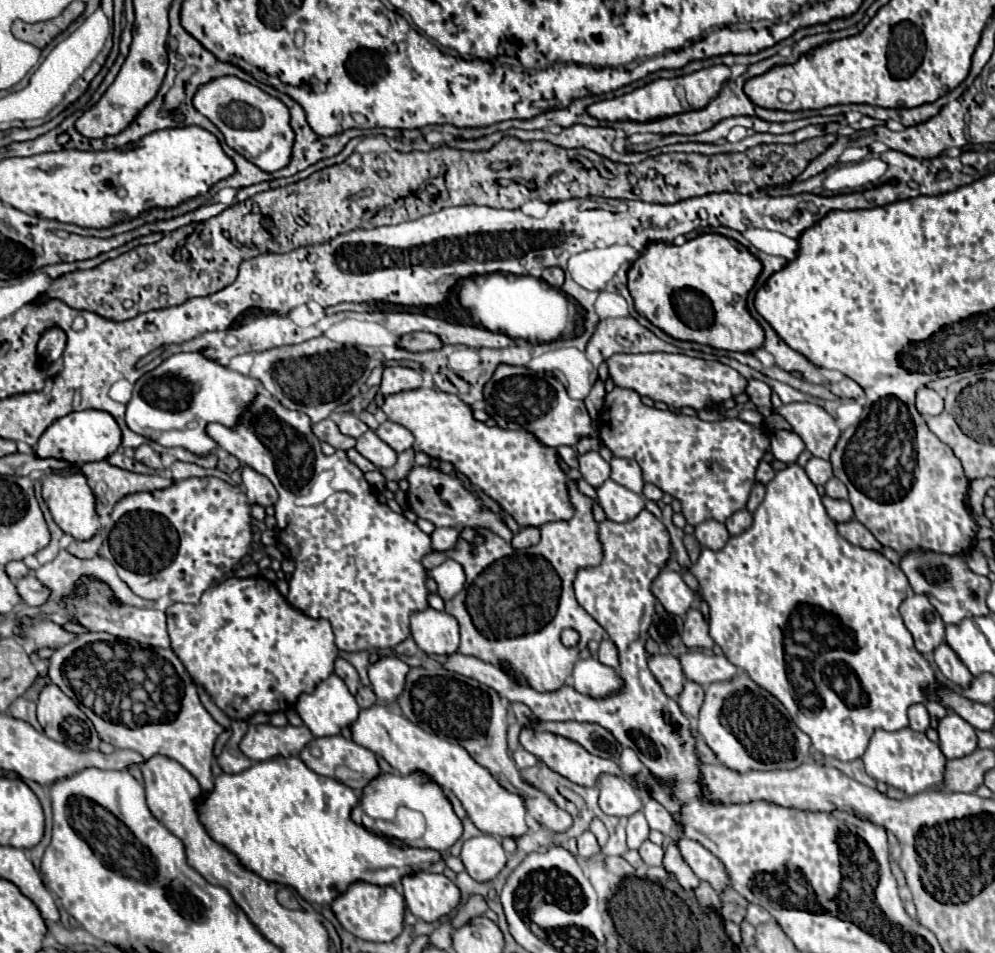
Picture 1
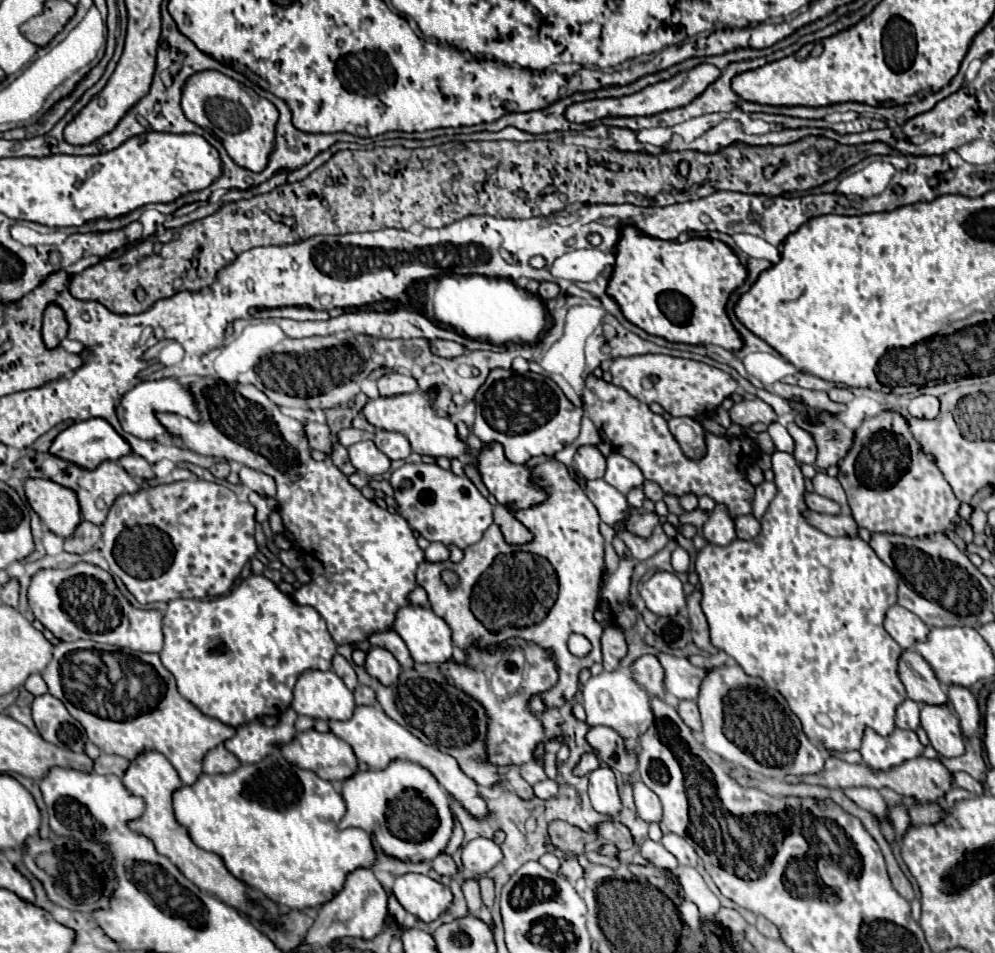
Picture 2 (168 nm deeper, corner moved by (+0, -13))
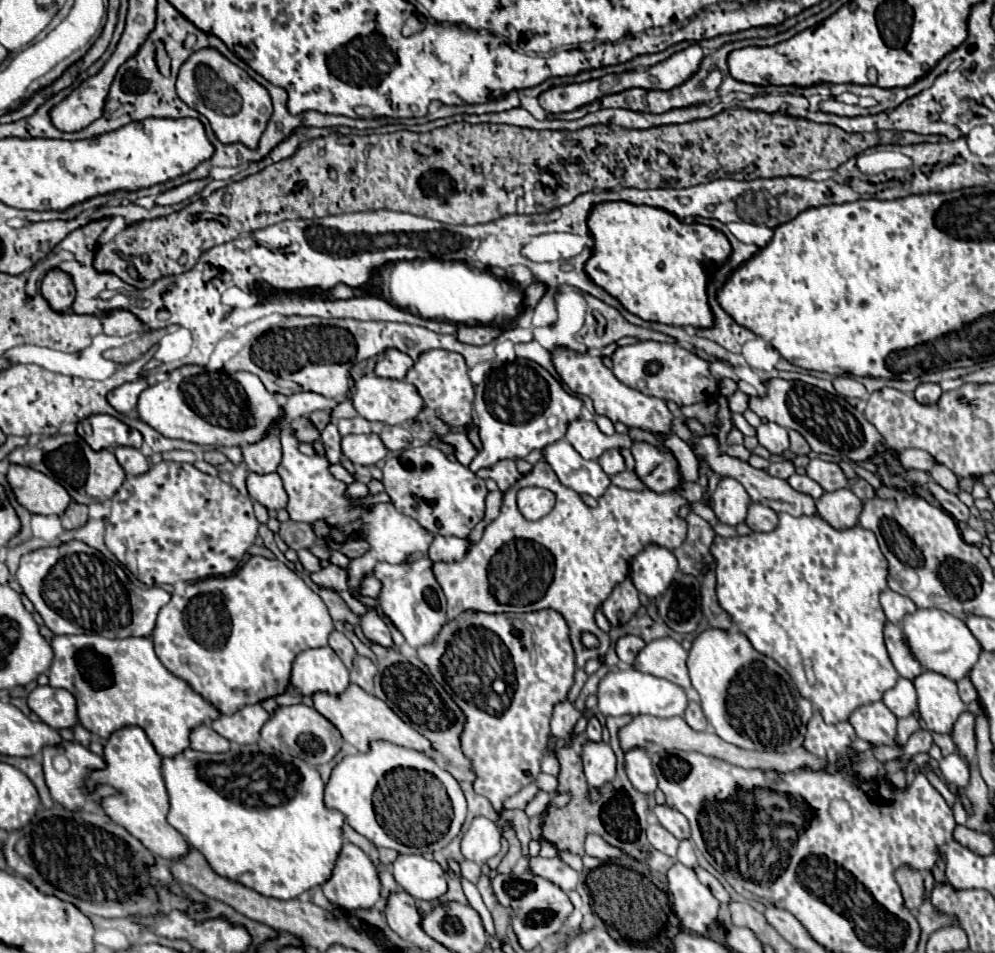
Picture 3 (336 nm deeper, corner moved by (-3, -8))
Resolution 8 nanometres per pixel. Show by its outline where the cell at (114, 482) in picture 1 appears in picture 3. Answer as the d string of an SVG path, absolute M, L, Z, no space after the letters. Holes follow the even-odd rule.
M77 433L45 437L39 441L39 445L35 449L33 447L19 447L7 459L11 463L39 469L41 473L45 473L47 477L51 477L53 481L63 485L73 501L85 503L85 505L89 505L91 499L103 501L105 497L111 497L121 487L121 483L125 479L125 471L121 471L121 465L117 463L115 455L109 449L93 451L85 443L85 439L79 437Z

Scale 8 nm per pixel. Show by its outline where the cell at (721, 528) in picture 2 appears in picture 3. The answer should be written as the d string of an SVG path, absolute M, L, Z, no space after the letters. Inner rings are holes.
M725 477L719 481L717 489L713 491L713 511L721 523L737 525L745 521L747 509L751 505L751 497L745 491L745 487L731 477Z

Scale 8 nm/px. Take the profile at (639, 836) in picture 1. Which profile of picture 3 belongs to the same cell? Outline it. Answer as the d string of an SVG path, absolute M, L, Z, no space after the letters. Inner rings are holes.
M631 667L621 671L611 671L599 683L599 711L603 715L655 715L655 717L675 717L683 715L689 703L687 691L667 679L657 679L653 675L641 675L641 671L633 671Z

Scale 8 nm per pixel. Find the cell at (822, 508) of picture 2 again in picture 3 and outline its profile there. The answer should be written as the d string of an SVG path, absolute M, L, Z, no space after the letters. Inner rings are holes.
M791 475L789 479L787 479L787 483L795 489L795 491L799 491L799 493L805 493L805 495L811 495L813 499L819 499L825 491L821 489L821 485L819 483L815 483L813 479L809 479L807 475Z

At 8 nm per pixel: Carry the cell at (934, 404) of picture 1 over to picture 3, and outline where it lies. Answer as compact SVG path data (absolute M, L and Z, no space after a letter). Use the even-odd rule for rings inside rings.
M921 383L917 389L915 389L915 399L919 403L937 403L937 399L941 397L941 387L937 383Z

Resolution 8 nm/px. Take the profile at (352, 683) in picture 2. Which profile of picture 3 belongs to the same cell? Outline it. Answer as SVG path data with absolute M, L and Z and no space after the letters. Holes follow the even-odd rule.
M337 629L331 631L331 635L329 635L329 647L337 651L339 659L341 659L347 667L349 667L349 663L353 663L355 647L353 647L353 643L351 643L341 631L337 631Z

